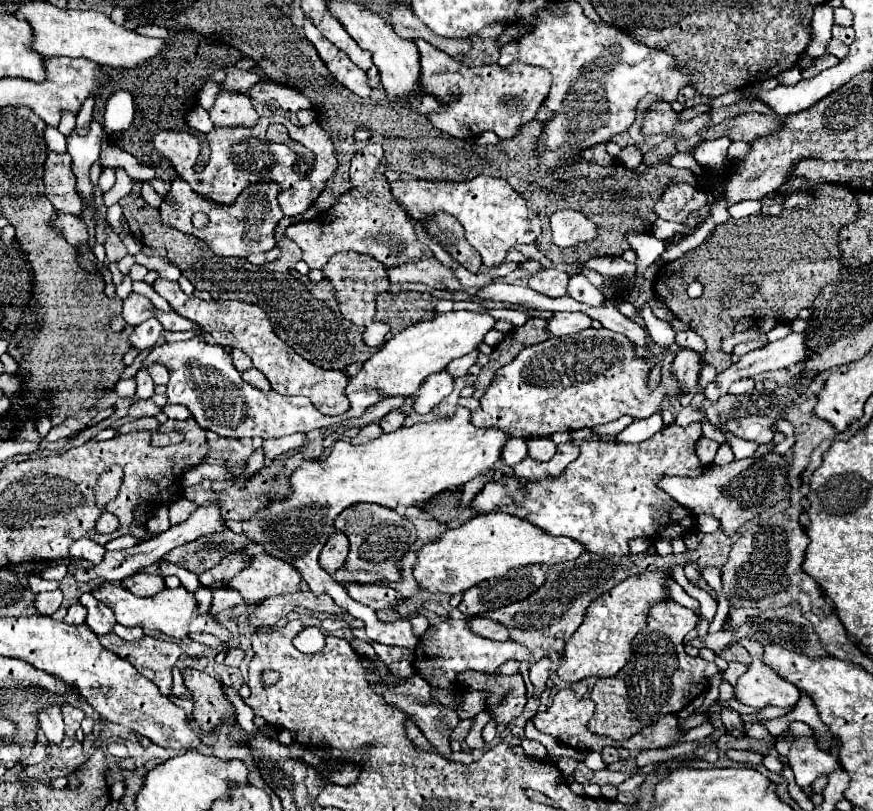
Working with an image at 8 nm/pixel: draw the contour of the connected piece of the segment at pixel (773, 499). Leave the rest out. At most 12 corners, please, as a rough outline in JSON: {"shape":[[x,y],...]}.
{"shape":[[767,453],[661,477],[673,501],[725,535],[785,497],[787,461]]}

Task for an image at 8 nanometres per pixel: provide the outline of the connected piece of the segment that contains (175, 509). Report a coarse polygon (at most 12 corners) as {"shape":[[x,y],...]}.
{"shape":[[179,499],[169,509],[171,525],[187,521],[195,503]]}

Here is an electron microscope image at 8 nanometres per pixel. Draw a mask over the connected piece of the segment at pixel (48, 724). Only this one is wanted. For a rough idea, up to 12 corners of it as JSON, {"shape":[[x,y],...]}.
{"shape":[[59,705],[37,713],[49,743],[59,745],[65,736]]}

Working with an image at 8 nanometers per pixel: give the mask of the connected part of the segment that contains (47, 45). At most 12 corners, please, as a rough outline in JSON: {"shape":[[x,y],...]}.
{"shape":[[27,1],[43,57],[133,69],[165,47],[107,15]]}

